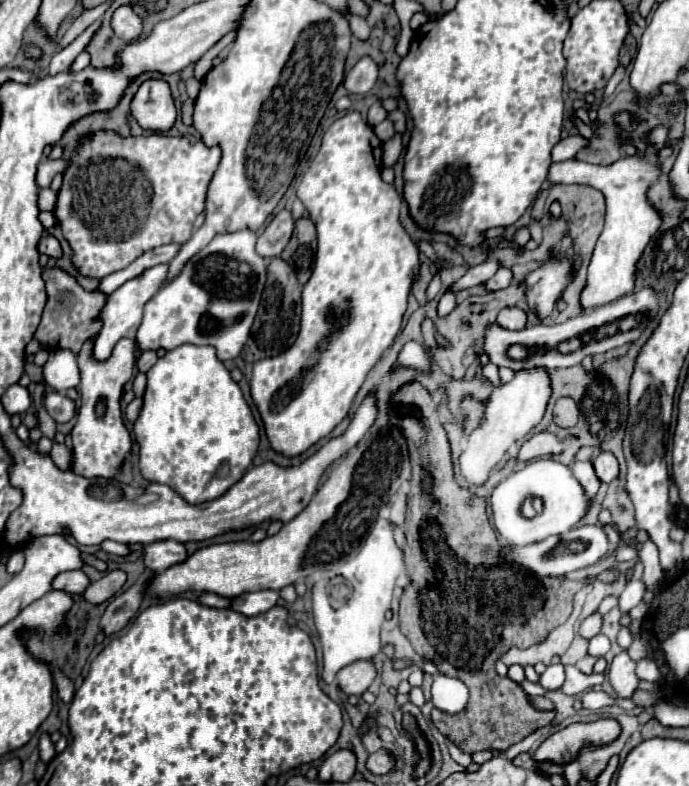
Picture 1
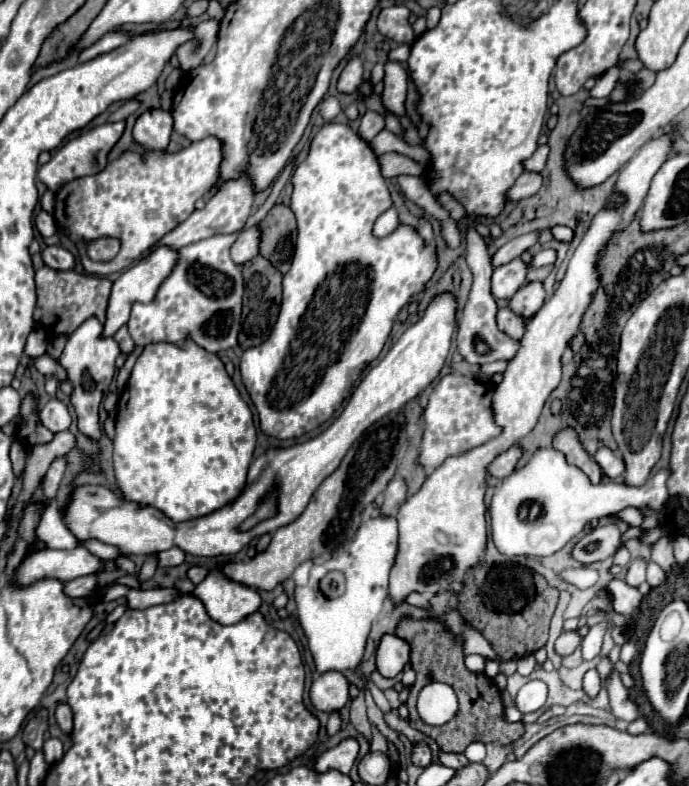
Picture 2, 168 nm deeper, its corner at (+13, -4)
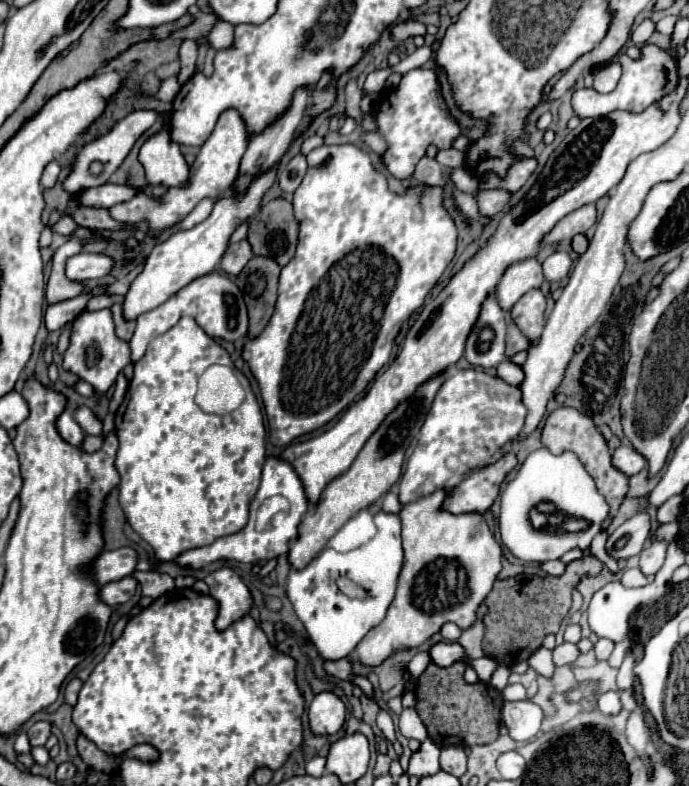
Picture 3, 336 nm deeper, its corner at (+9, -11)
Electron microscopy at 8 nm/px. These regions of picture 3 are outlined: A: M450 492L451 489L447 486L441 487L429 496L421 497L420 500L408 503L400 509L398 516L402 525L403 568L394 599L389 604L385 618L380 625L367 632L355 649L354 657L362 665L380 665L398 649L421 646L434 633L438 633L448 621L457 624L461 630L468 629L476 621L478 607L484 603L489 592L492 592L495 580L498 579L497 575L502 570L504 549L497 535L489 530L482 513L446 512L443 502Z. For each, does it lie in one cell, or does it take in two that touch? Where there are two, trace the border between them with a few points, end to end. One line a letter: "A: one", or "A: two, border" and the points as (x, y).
A: one

